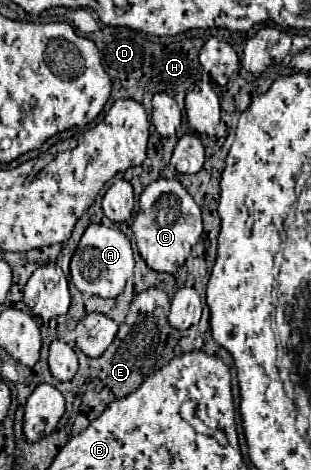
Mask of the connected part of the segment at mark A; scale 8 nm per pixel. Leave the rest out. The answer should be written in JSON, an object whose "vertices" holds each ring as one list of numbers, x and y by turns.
{"vertices":[[89,225,71,257,73,285,83,293,109,299,109,297,117,297,125,289,127,279,131,277,133,277,131,241,119,229,105,227,105,225]]}

